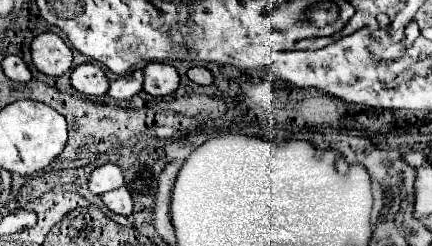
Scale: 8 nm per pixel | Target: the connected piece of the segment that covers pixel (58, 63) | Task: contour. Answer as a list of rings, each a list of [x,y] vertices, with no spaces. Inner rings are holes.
[[[44,32],[32,40],[32,62],[48,76],[62,76],[72,68],[72,50],[54,32]]]

